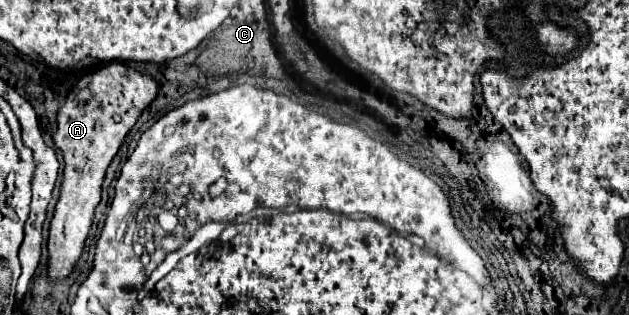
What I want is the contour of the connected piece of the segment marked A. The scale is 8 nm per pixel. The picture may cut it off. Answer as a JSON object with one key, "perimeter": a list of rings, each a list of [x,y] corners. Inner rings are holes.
{"perimeter":[[[109,63],[93,75],[85,75],[79,81],[79,89],[69,95],[65,105],[59,109],[57,117],[57,131],[53,135],[55,145],[63,151],[63,181],[61,181],[61,197],[55,205],[55,213],[51,219],[49,229],[49,267],[47,275],[49,281],[61,281],[73,273],[77,267],[87,235],[93,225],[93,213],[101,199],[101,185],[105,171],[119,151],[125,135],[139,119],[141,111],[155,99],[157,95],[157,81],[149,75],[143,75],[123,63]],[[88,88],[91,99],[83,103],[75,103],[75,93],[79,89]]]}

